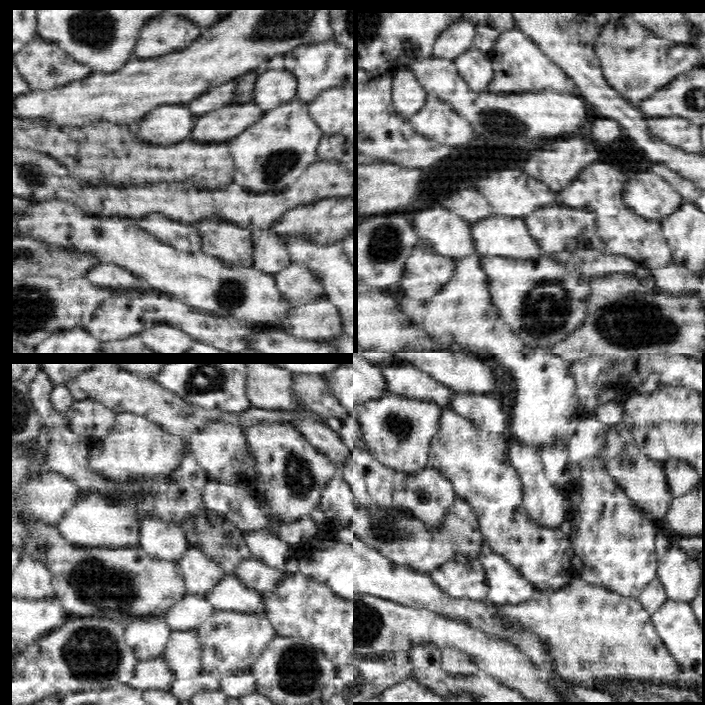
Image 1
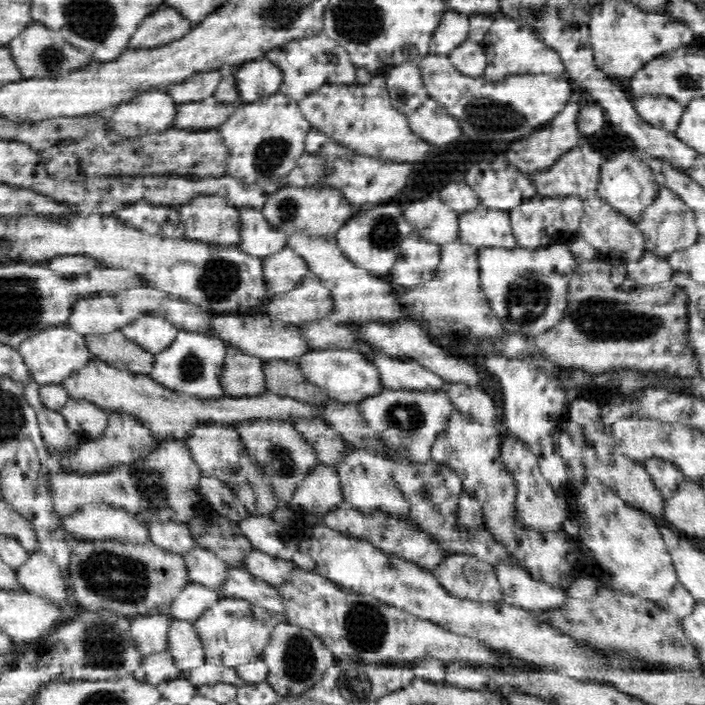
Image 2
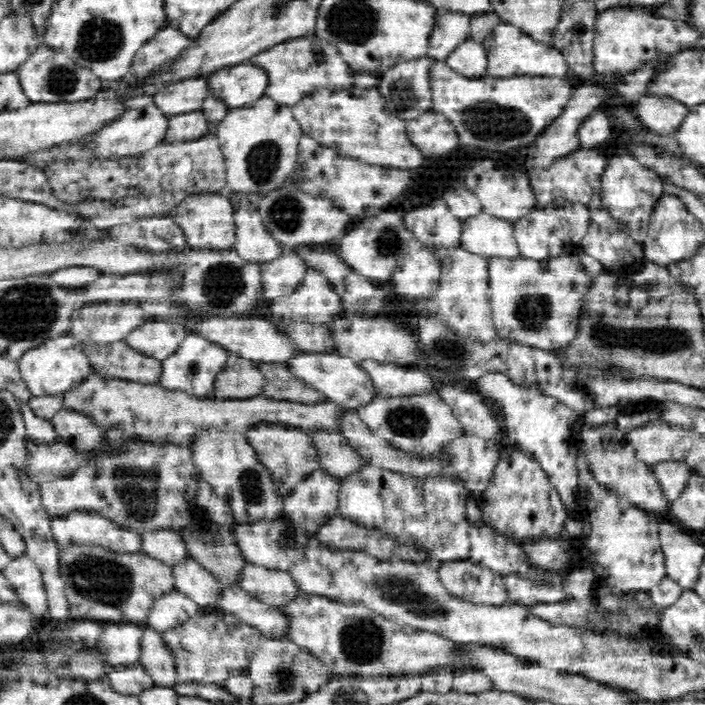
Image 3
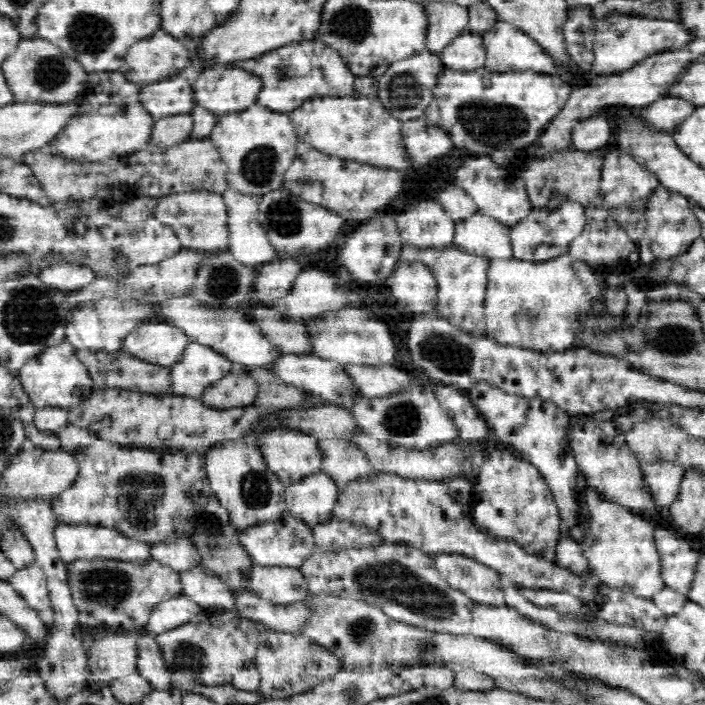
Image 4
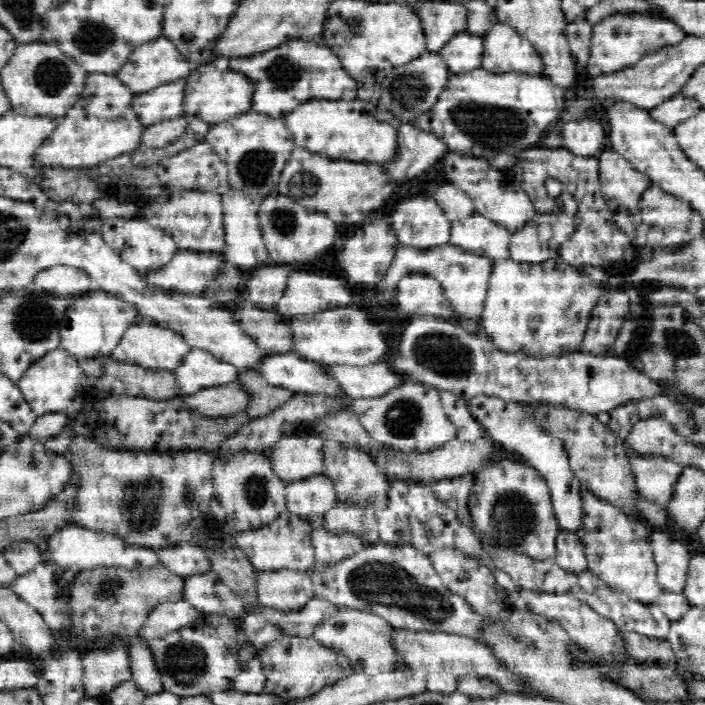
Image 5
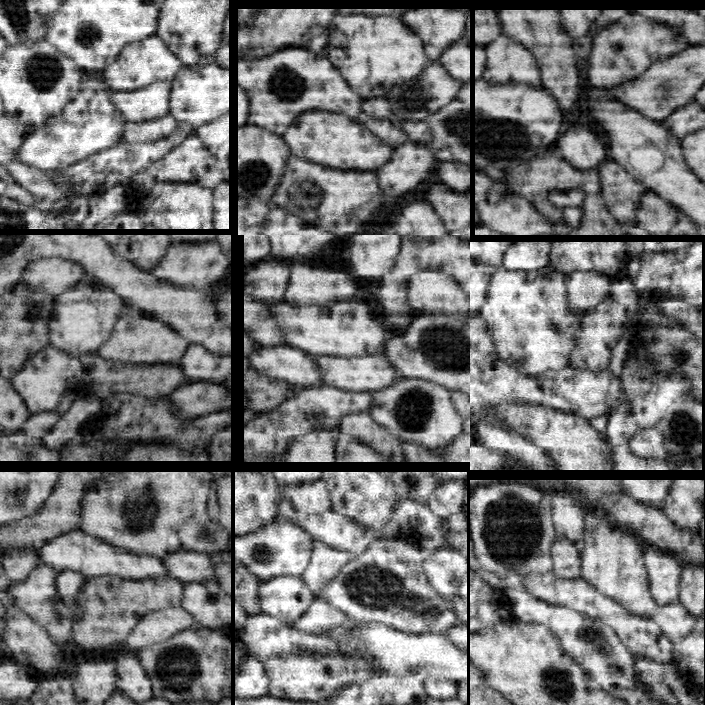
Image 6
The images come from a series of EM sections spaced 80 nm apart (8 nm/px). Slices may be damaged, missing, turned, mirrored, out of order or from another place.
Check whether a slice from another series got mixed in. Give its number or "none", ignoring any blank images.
none

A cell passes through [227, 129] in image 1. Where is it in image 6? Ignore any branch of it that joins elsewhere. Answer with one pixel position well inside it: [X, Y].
[157, 129]

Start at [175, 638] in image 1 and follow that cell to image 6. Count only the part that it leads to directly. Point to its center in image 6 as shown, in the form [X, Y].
[132, 680]

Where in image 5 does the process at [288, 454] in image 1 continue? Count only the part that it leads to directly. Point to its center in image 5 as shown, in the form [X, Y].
[299, 457]

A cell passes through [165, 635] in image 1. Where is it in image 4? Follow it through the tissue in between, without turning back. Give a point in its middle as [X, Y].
[110, 657]

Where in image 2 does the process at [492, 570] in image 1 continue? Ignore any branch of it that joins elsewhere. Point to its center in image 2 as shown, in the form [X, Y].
[519, 589]

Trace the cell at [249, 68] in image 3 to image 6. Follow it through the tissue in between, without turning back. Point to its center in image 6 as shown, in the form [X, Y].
[200, 93]

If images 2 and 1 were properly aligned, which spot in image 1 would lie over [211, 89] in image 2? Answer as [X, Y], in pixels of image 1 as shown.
[219, 104]

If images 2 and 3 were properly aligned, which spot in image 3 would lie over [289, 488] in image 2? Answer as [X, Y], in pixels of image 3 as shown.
[287, 492]

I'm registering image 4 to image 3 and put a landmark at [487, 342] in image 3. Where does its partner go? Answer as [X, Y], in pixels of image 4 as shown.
[481, 342]

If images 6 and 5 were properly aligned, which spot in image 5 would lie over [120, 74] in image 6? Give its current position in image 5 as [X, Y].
[127, 81]

